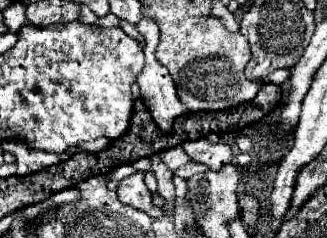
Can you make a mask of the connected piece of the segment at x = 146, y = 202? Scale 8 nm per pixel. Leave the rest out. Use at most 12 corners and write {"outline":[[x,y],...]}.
{"outline":[[143,172],[123,178],[117,196],[151,218],[161,212],[151,204]]}

